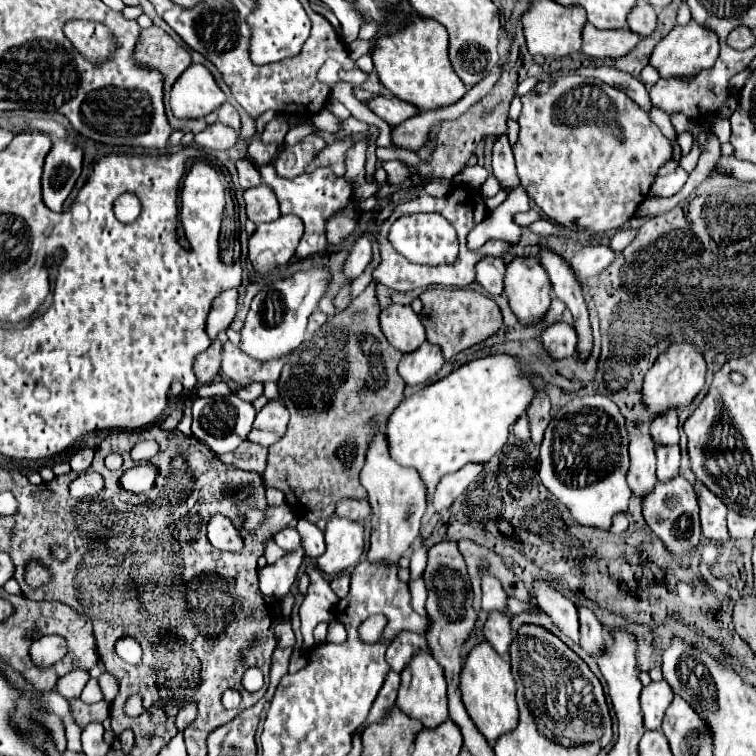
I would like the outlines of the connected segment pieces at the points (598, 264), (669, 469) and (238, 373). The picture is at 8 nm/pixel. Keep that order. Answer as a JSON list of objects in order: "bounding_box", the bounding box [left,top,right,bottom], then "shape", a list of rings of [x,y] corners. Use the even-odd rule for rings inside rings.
[{"bounding_box":[569,246,617,282],"shape":[[[585,246],[583,250],[579,250],[573,260],[569,262],[573,274],[577,276],[579,282],[597,276],[601,270],[605,270],[605,266],[609,266],[609,262],[613,262],[617,254],[609,248],[609,246]]]},{"bounding_box":[657,444,681,482],"shape":[[[679,444],[657,446],[657,480],[659,482],[667,482],[669,478],[677,476],[679,458],[681,458]]]},{"bounding_box":[221,340,287,386],"shape":[[[227,340],[221,352],[221,374],[237,382],[239,386],[249,386],[253,382],[277,382],[285,360],[287,358],[281,358],[281,362],[265,362],[265,364],[253,362],[251,358],[245,358],[233,342]]]}]

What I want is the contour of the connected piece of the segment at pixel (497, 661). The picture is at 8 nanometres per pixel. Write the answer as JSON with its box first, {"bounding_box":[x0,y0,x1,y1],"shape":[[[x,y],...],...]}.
{"bounding_box":[461,642,519,746],"shape":[[[483,642],[475,646],[461,670],[461,700],[465,704],[465,710],[469,718],[475,722],[477,730],[485,736],[485,740],[495,746],[495,742],[507,734],[513,732],[519,724],[519,710],[515,702],[515,680],[511,674],[509,662],[501,660],[501,656],[489,646],[489,642]]]}

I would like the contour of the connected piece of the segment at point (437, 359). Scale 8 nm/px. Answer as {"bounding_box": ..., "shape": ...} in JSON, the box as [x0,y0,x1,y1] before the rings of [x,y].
{"bounding_box":[399,342,443,386],"shape":[[[425,342],[413,354],[403,354],[399,362],[399,374],[409,386],[427,384],[443,366],[441,348]]]}

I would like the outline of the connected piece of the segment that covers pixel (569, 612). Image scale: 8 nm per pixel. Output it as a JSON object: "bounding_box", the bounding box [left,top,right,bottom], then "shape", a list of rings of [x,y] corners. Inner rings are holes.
{"bounding_box":[533,580,579,642],"shape":[[[535,580],[533,582],[533,590],[537,596],[537,604],[541,606],[541,610],[545,610],[551,620],[573,640],[579,642],[579,634],[577,634],[577,608],[571,600],[567,600],[561,592],[557,592],[551,584],[547,584],[545,580]]]}

